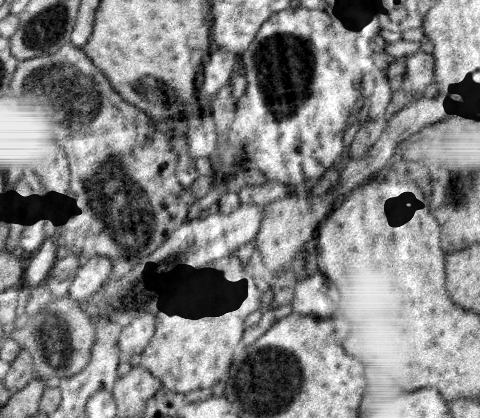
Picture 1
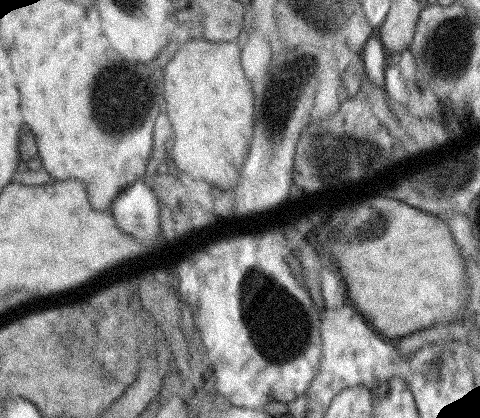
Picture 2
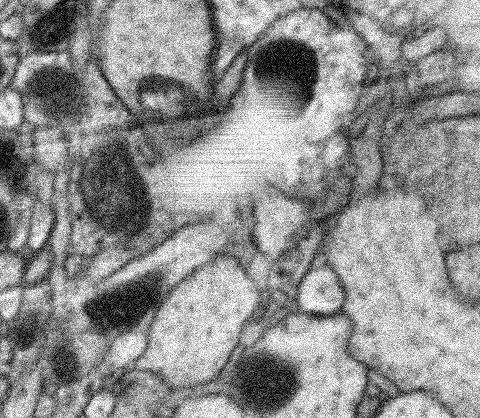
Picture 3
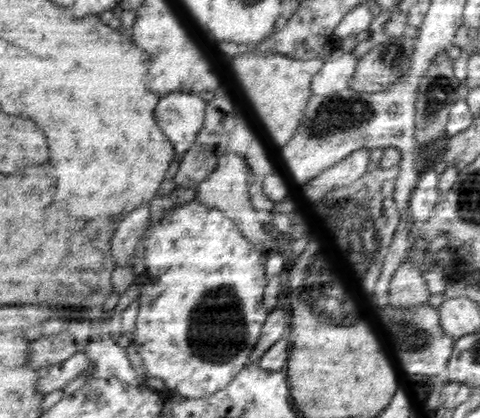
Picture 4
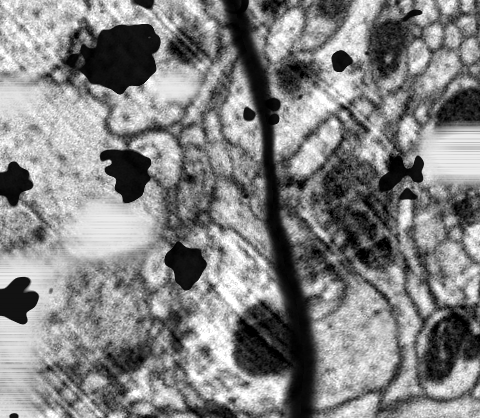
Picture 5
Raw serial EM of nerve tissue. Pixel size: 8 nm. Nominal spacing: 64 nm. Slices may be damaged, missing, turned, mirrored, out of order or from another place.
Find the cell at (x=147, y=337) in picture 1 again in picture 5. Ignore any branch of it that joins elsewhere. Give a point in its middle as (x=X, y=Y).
(x=284, y=33)

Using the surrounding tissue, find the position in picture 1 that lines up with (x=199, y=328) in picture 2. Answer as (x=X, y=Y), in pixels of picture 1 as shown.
(x=349, y=117)

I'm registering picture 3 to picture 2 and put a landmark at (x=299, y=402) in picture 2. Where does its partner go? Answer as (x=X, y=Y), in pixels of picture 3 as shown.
(x=313, y=3)

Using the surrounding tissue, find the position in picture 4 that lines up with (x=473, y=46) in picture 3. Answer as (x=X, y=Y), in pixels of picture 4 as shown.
(x=20, y=371)

